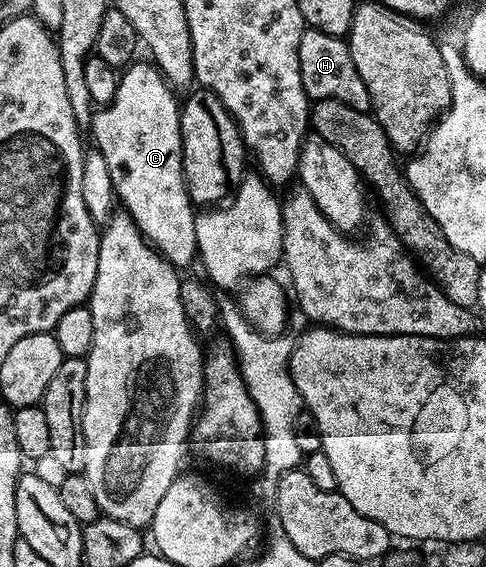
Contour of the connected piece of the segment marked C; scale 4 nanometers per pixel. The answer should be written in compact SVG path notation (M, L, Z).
M151 61L135 63L137 74L123 75L120 87L116 89L114 100L107 106L97 109L92 118L92 138L96 141L95 149L105 158L113 180L113 192L129 217L136 222L151 245L160 251L160 255L172 266L183 268L197 257L196 237L194 236L194 203L188 197L184 186L182 168L182 136L180 135L180 106L164 75L153 72Z

